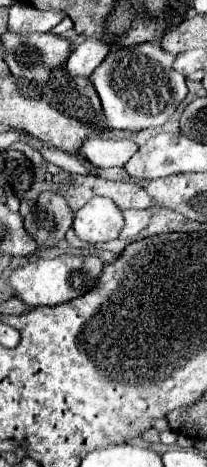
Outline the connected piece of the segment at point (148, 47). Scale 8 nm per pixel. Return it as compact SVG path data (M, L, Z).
M147 42L129 48L113 48L89 78L103 104L105 128L139 132L153 126L163 126L179 102L187 96L185 76L171 68L173 62L175 56L159 44Z

